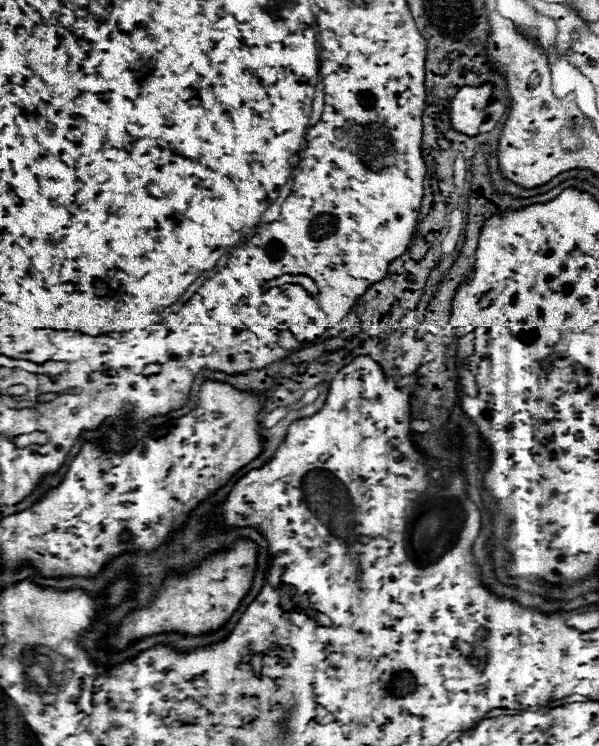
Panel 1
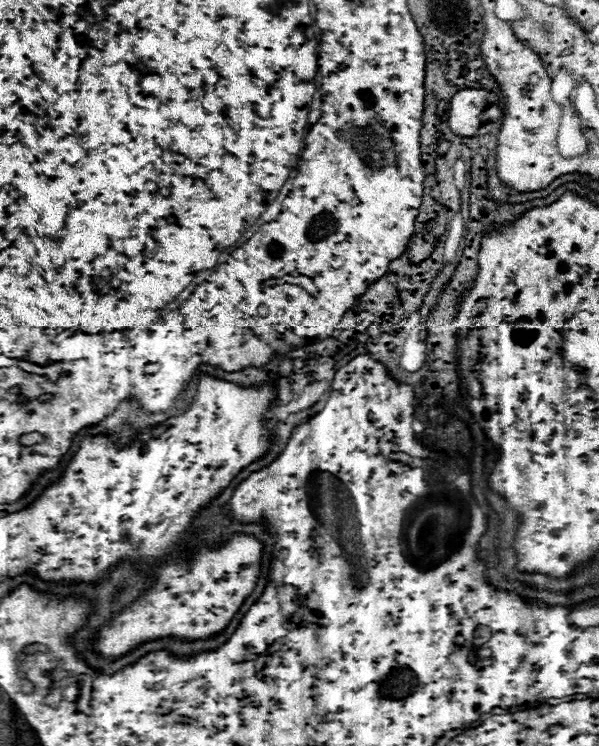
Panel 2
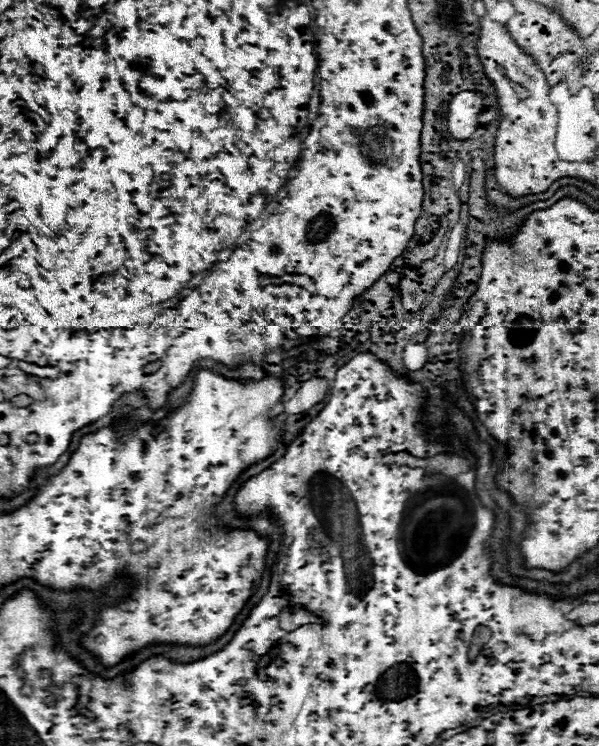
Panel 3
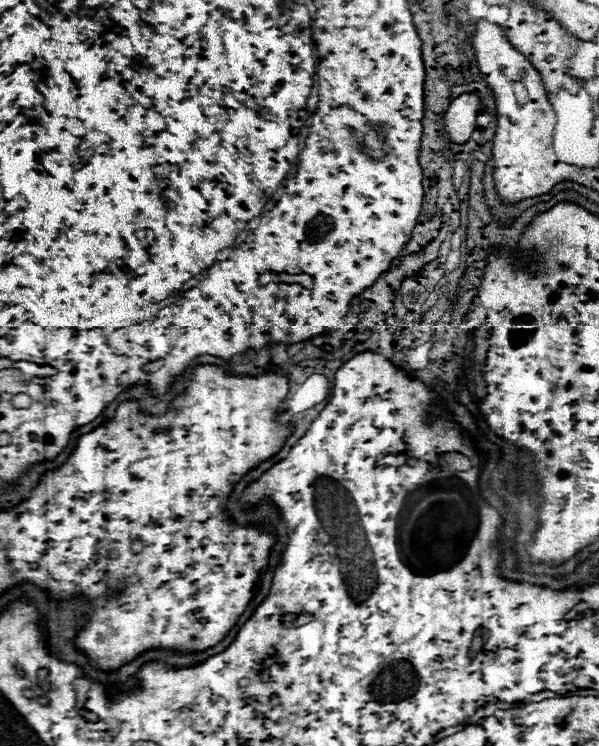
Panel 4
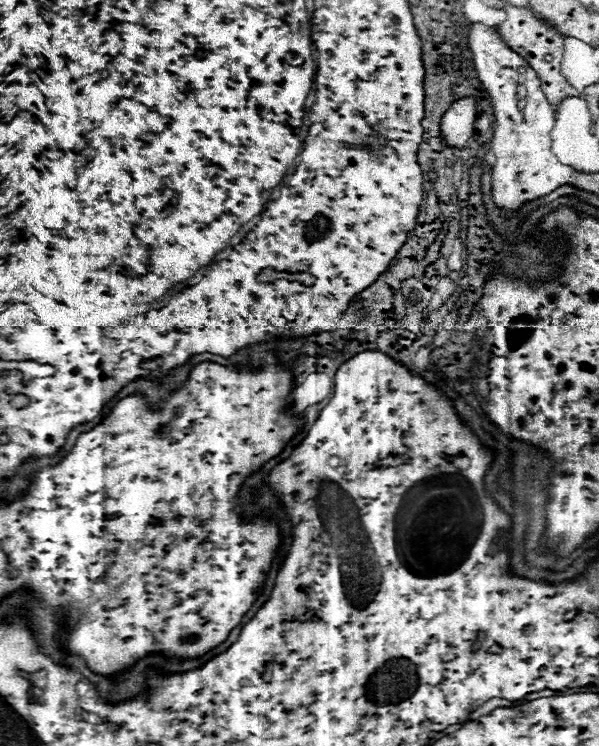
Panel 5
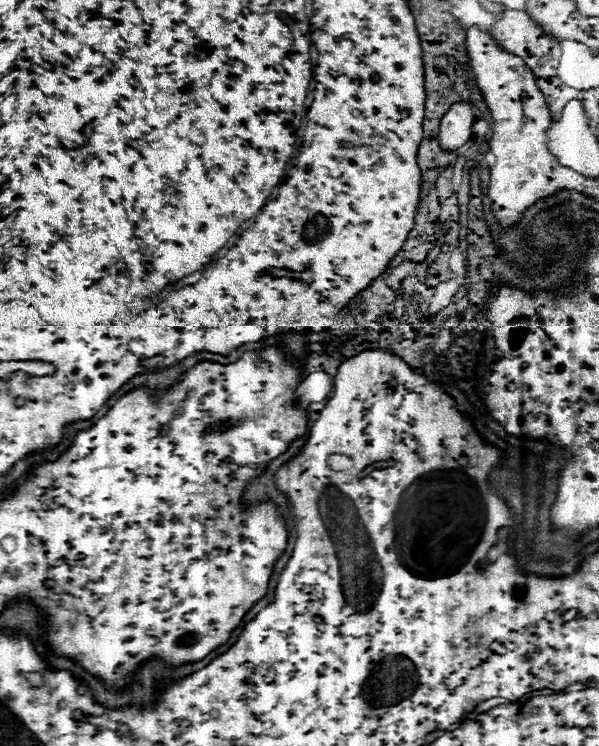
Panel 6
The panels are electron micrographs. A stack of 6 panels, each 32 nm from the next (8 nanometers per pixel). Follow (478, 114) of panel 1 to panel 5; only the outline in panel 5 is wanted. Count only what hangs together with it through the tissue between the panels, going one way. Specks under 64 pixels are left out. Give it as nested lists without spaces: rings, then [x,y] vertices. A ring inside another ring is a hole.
[[[472,98],[456,100],[448,108],[440,124],[440,132],[446,146],[458,148],[458,146],[464,146],[472,138],[474,122],[476,122],[474,108],[476,108],[476,102]]]

